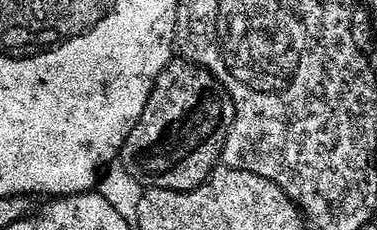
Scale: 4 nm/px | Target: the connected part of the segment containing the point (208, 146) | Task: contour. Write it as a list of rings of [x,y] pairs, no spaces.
[[[171,59],[158,75],[154,89],[150,91],[148,102],[140,118],[132,126],[128,138],[122,144],[120,164],[147,188],[167,188],[168,190],[192,190],[210,177],[219,167],[226,132],[234,120],[234,103],[228,90],[208,69],[190,60]]]

